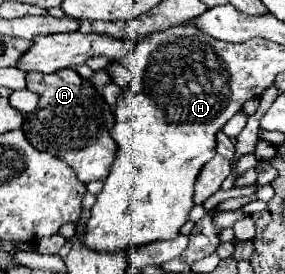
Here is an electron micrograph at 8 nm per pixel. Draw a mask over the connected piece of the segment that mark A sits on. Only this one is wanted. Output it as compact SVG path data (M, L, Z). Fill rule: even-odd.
M70 68L52 74L28 72L26 88L38 94L36 110L26 114L22 124L28 142L36 150L48 150L52 156L66 162L82 184L106 178L116 156L116 144L110 138L114 114L102 100L102 94Z

